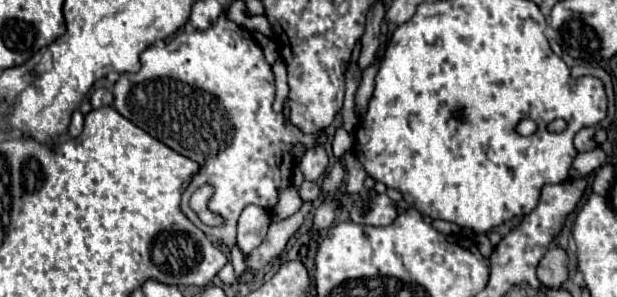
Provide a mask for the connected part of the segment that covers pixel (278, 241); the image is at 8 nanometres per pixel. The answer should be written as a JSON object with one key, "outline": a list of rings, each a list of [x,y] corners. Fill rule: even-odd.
{"outline":[[[305,202],[301,207],[301,211],[297,211],[295,215],[281,219],[281,221],[273,221],[269,225],[267,237],[263,239],[263,243],[249,255],[247,259],[247,267],[253,271],[263,269],[265,265],[269,265],[273,259],[277,259],[281,255],[281,251],[287,245],[287,239],[303,225],[307,213],[313,208],[313,203]]]}

